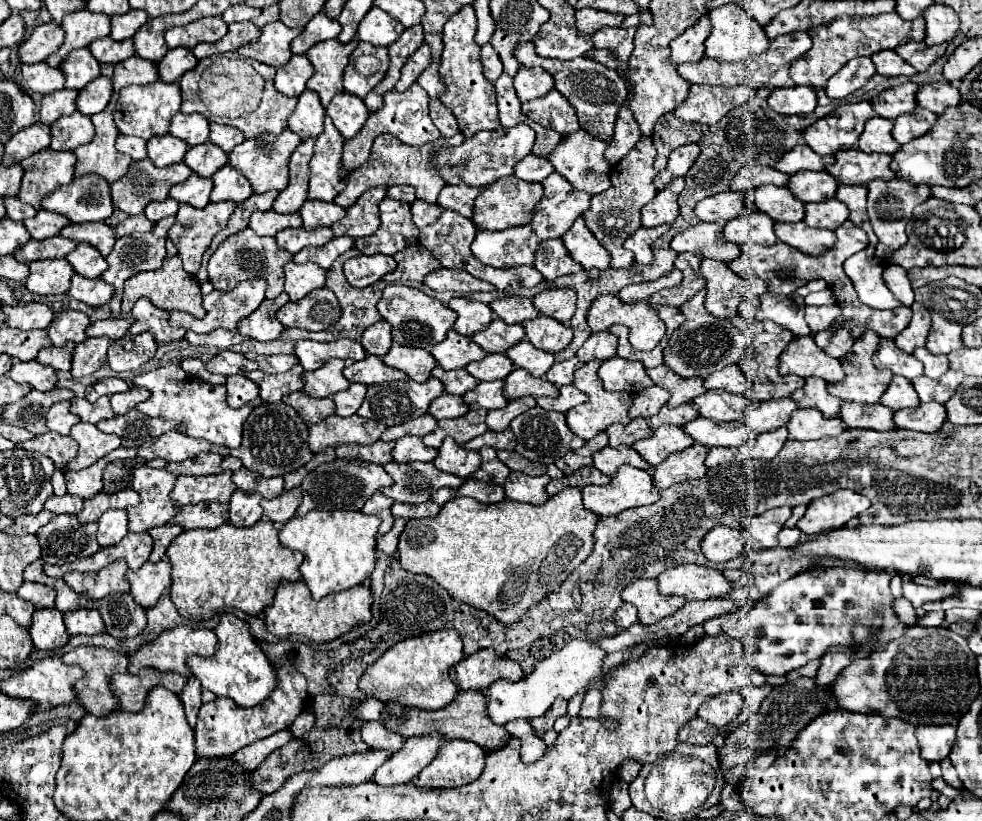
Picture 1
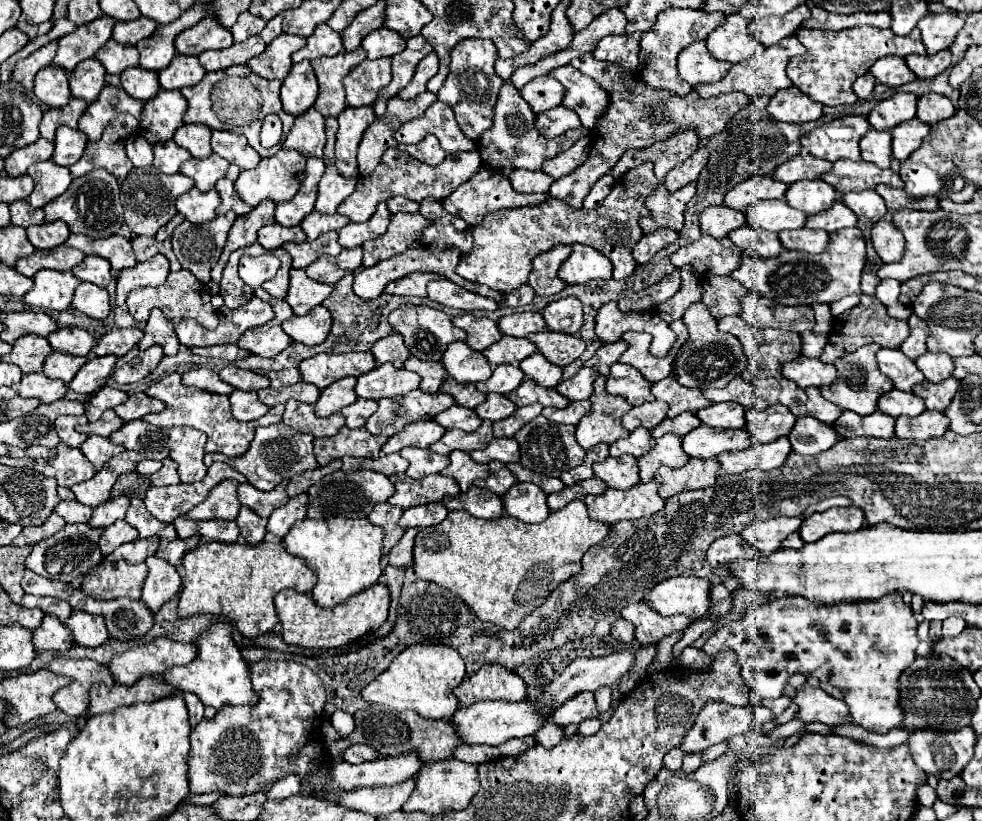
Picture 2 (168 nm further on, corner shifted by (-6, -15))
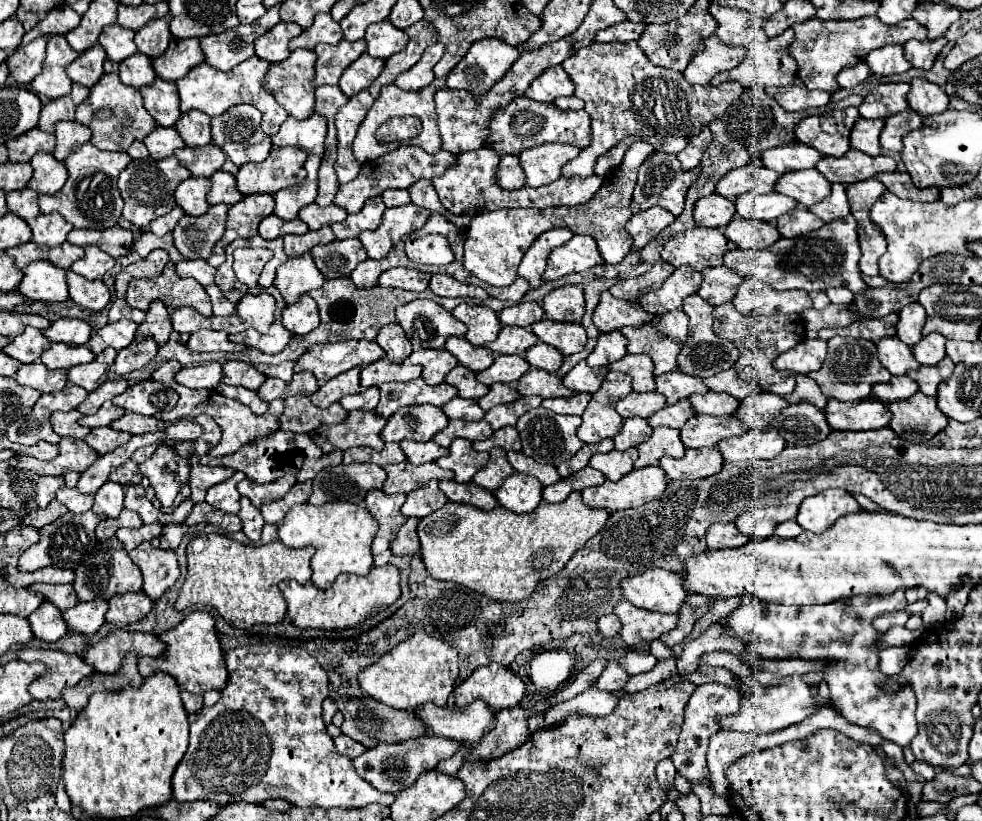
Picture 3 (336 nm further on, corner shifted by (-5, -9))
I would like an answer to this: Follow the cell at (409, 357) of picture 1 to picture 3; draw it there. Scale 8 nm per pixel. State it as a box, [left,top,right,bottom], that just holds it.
[411,349,457,385]

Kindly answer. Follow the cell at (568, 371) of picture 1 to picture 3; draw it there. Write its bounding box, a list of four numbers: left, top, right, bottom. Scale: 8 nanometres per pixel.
[563,361,609,393]

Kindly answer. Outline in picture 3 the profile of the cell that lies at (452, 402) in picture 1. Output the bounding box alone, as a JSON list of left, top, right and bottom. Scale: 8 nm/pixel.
[441,397,485,421]

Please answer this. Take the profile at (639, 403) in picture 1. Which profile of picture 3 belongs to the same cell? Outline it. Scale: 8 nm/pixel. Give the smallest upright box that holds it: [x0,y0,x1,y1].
[617,391,665,419]

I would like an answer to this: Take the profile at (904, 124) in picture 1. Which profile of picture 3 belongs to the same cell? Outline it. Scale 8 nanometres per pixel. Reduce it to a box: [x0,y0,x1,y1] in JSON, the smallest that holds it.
[881,109,921,151]

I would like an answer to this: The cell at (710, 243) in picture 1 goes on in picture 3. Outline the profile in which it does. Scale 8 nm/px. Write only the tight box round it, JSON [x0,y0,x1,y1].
[661,227,735,271]

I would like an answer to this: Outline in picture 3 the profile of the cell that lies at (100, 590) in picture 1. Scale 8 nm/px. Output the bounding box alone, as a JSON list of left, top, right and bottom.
[73,537,141,601]

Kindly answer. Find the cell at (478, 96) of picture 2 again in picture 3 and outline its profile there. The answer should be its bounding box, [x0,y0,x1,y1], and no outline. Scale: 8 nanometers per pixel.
[449,39,521,95]

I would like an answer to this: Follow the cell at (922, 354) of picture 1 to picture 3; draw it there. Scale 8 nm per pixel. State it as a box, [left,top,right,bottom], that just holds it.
[913,333,945,365]

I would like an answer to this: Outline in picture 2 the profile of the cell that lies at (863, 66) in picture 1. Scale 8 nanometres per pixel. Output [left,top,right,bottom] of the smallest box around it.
[852,73,876,99]

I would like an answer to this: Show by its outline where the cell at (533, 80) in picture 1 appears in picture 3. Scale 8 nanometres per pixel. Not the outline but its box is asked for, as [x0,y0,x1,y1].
[525,65,575,103]

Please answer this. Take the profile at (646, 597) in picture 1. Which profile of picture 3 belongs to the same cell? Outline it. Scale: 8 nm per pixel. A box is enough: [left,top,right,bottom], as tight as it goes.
[613,599,677,647]

